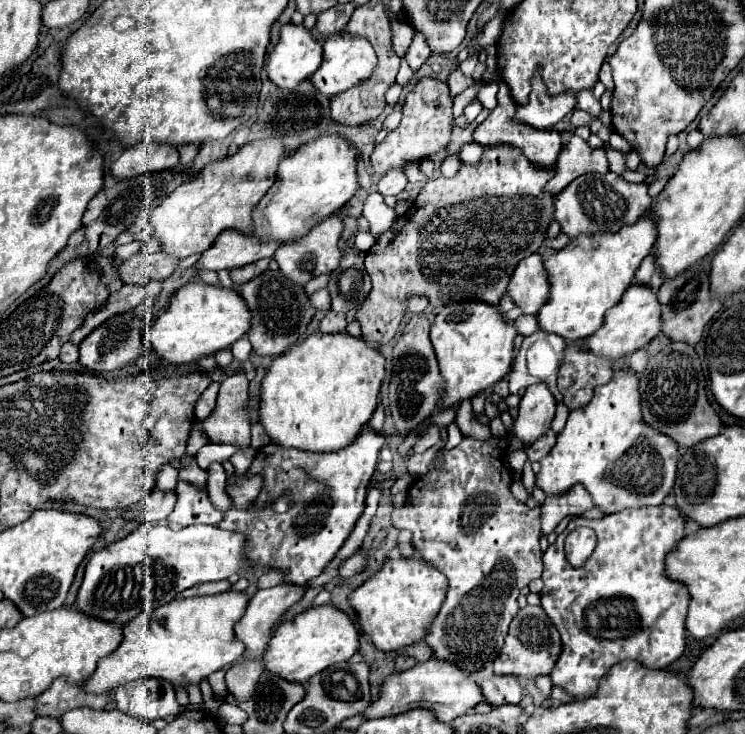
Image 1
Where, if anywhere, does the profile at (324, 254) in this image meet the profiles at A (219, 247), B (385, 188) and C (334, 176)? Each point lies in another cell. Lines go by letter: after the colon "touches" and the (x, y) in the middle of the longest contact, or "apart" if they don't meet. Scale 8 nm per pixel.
A: touches (276, 250)
B: apart
C: touches (309, 230)

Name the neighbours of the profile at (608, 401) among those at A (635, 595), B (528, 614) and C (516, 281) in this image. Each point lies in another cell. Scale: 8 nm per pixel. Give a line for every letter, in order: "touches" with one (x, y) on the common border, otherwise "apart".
A: touches (633, 507)
B: apart
C: apart

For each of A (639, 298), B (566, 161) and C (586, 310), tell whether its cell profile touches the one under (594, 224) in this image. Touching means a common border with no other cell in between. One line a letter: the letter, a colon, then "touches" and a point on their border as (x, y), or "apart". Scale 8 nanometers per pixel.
A: apart
B: touches (579, 176)
C: touches (610, 231)

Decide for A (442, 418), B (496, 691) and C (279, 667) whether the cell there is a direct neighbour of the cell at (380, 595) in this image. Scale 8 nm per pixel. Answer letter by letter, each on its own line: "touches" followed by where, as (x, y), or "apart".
A: apart
B: apart
C: touches (357, 625)

